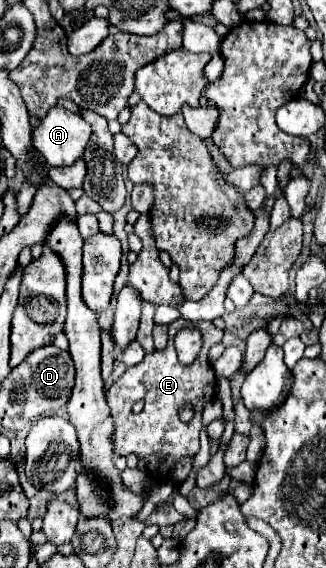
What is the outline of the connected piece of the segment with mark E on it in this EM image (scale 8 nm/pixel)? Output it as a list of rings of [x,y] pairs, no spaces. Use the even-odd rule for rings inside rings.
[[[184,318],[172,322],[170,328],[170,340],[164,350],[156,350],[154,354],[146,354],[146,358],[128,368],[108,390],[106,400],[114,418],[114,450],[120,456],[136,454],[146,460],[146,468],[154,480],[166,480],[172,466],[182,456],[194,456],[200,450],[200,430],[202,430],[202,410],[204,406],[214,398],[216,394],[216,374],[208,362],[208,350],[222,340],[222,330],[216,328],[212,322],[196,322],[192,324],[198,328],[204,336],[204,348],[202,354],[196,358],[192,366],[182,366],[176,362],[176,350],[174,350],[174,336],[176,330],[182,326],[188,326]],[[184,402],[194,404],[194,420],[184,426],[178,420],[178,408]],[[136,404],[142,406],[142,410],[136,414]]]

